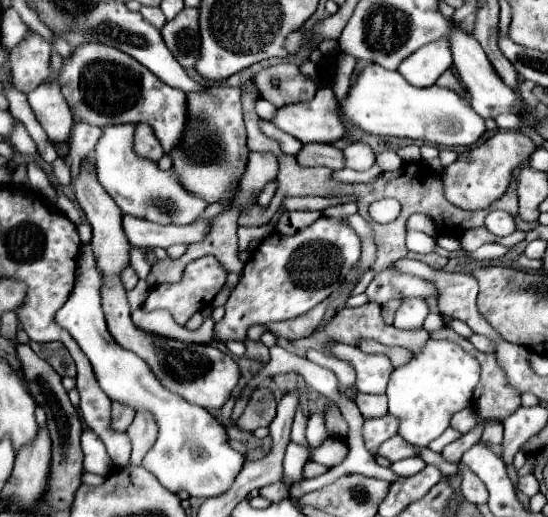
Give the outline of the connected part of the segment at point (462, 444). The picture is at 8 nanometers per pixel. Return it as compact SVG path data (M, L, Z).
M489 419L489 421L485 421L485 423L481 423L479 427L475 427L475 429L471 429L467 435L463 435L461 439L457 439L455 443L451 443L451 445L447 445L445 449L443 449L443 457L447 459L447 461L451 461L451 463L459 463L461 461L461 455L469 449L469 447L473 447L479 439L481 439L481 433L483 433L483 427L487 425L487 423L499 423L499 419Z

